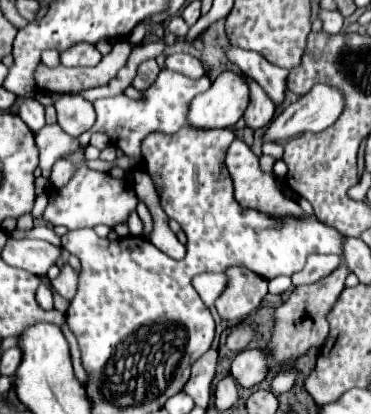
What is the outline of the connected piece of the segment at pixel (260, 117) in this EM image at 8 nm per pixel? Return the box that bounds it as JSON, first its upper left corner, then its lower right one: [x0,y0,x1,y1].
[244,82,274,130]

